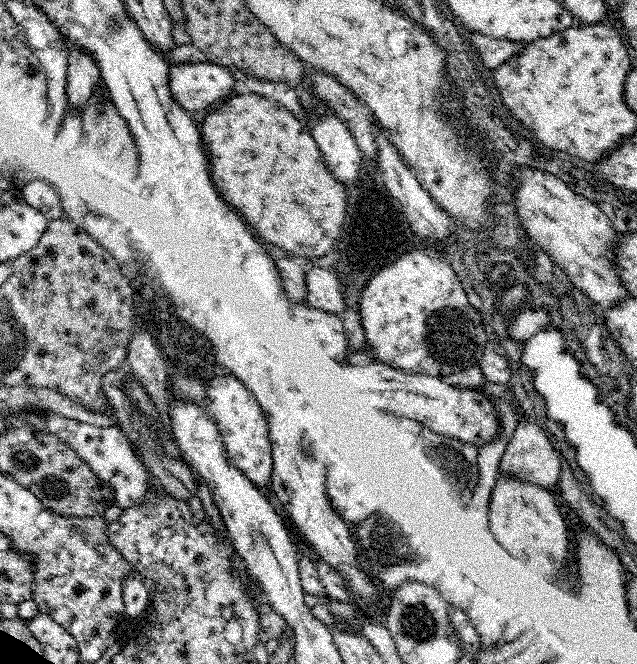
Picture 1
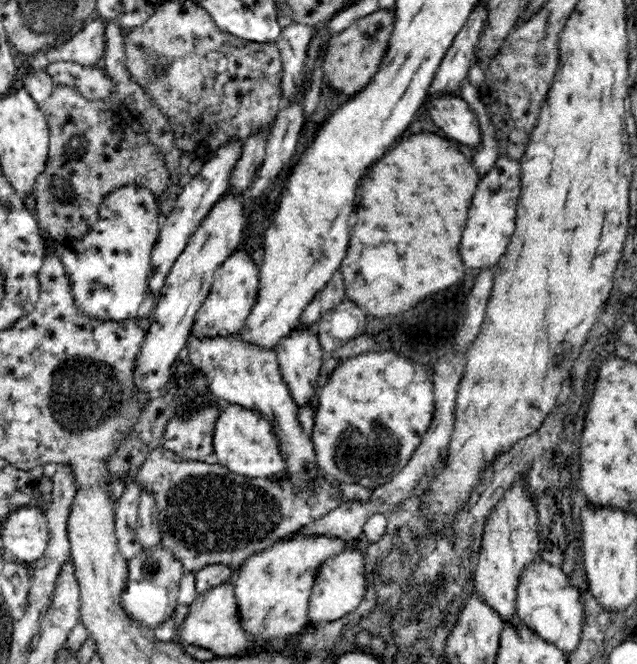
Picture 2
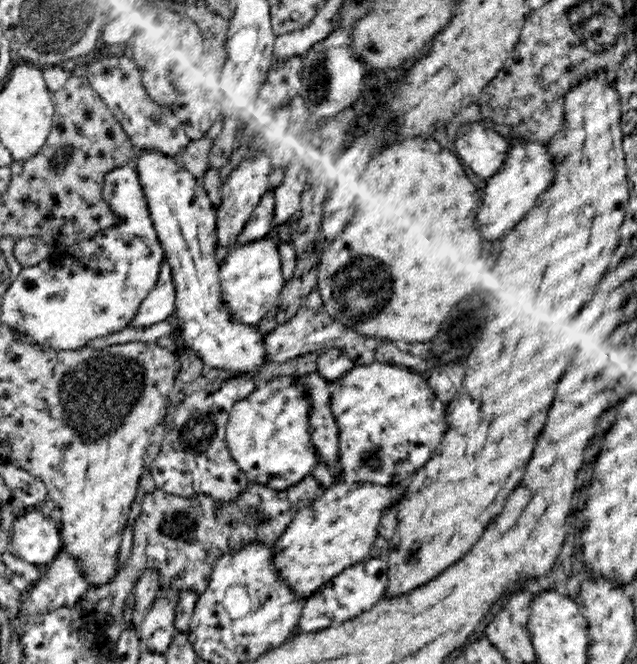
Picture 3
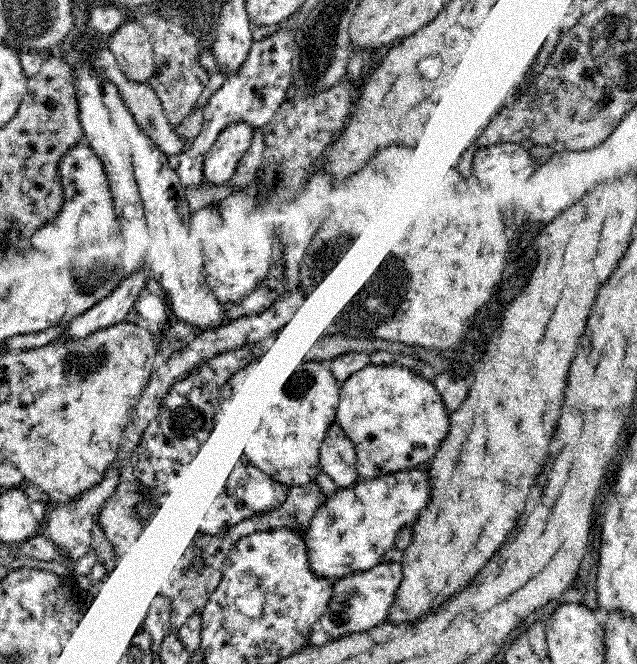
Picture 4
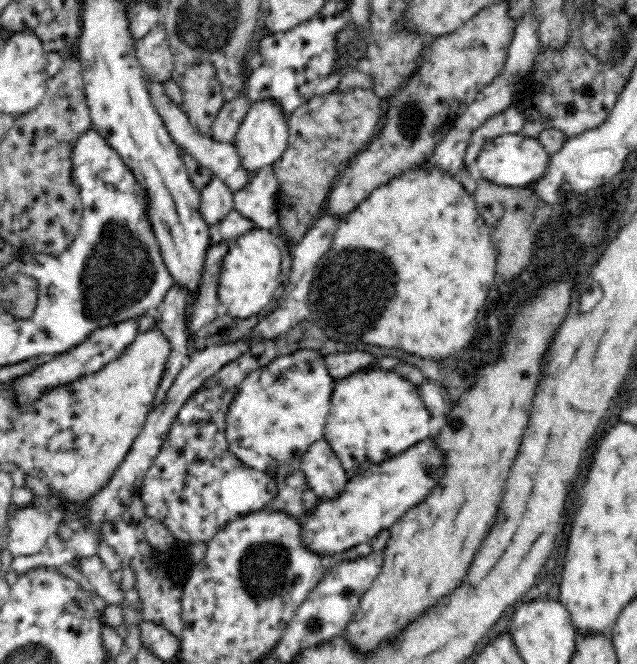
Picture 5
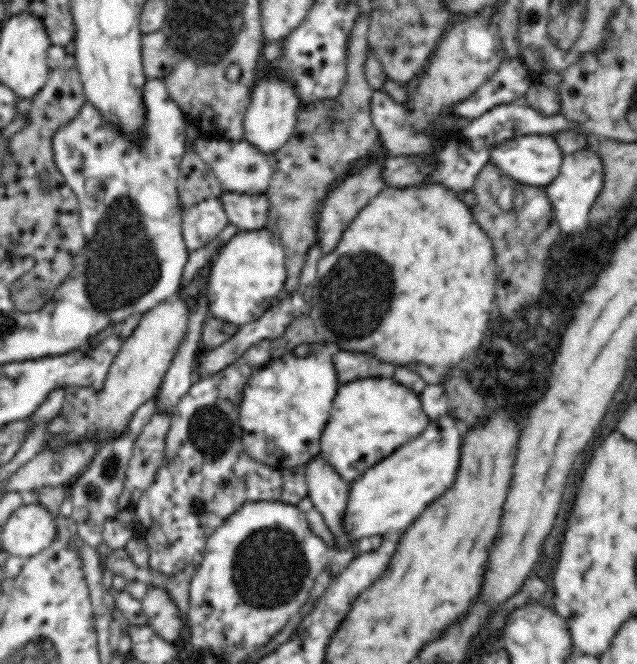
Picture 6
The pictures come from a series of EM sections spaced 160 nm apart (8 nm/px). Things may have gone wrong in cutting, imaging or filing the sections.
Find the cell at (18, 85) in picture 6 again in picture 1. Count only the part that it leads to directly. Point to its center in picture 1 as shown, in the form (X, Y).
(78, 585)

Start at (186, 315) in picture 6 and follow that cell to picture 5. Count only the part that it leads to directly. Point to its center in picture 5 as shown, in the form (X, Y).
(75, 438)

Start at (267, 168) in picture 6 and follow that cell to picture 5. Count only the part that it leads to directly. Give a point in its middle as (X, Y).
(222, 158)

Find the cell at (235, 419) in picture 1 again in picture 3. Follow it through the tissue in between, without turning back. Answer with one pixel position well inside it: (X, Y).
(251, 275)

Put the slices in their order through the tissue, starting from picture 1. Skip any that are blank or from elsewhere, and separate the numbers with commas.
1, 2, 3, 4, 5, 6

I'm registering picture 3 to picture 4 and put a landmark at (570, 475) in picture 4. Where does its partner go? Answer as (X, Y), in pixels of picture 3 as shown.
(550, 470)

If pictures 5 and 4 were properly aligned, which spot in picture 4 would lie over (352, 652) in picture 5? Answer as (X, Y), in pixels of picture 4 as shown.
(377, 661)

